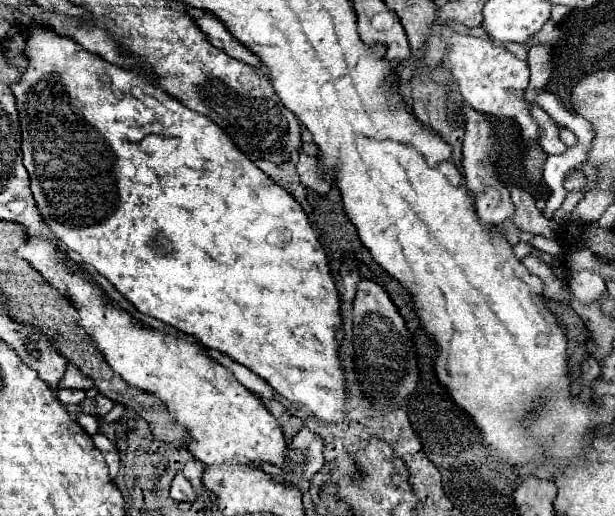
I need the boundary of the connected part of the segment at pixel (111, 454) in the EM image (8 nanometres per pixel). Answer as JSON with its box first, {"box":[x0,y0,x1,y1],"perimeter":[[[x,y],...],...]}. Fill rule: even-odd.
{"box":[92,433,120,477],"perimeter":[[[96,433],[96,435],[92,437],[92,441],[94,441],[94,445],[102,451],[104,459],[106,459],[106,463],[108,463],[108,469],[110,469],[110,477],[116,477],[116,473],[118,473],[118,469],[120,469],[120,451],[118,451],[116,443],[112,443],[112,441],[110,441],[106,435],[102,435],[102,433]]]}

